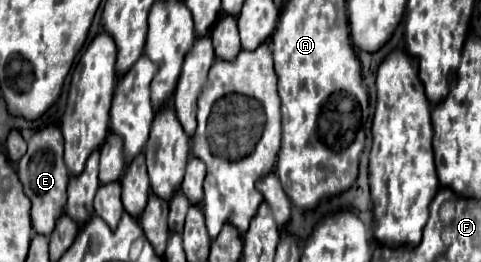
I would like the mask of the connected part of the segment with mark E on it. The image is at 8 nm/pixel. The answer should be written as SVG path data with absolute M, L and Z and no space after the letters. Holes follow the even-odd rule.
M48 124L28 140L28 152L18 162L18 176L24 186L24 194L32 202L32 226L38 234L50 236L50 232L54 230L56 218L64 212L64 206L66 206L68 168L62 156L64 156L62 132L58 126ZM40 150L46 150L46 152L40 152Z

